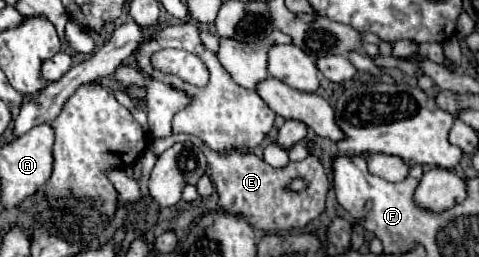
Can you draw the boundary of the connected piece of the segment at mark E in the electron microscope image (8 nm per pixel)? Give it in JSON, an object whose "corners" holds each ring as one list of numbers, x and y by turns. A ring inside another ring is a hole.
{"corners":[[171,134,165,138,154,141,152,152,156,157,177,142,192,142,198,144,212,168,212,182,220,194,220,204,228,212,242,212,248,216,250,224,254,228,266,230,266,232,280,232,280,230,292,230,292,228,304,228,310,220,320,216,326,210,326,172,316,154,310,150,306,160,302,162,288,162,284,168,272,168,266,164,262,158,250,152,238,152,238,148,226,150,226,152,216,152,208,148,200,138,190,136,190,134],[292,174,302,174,308,180,306,192,286,192,284,186,290,182]]}

